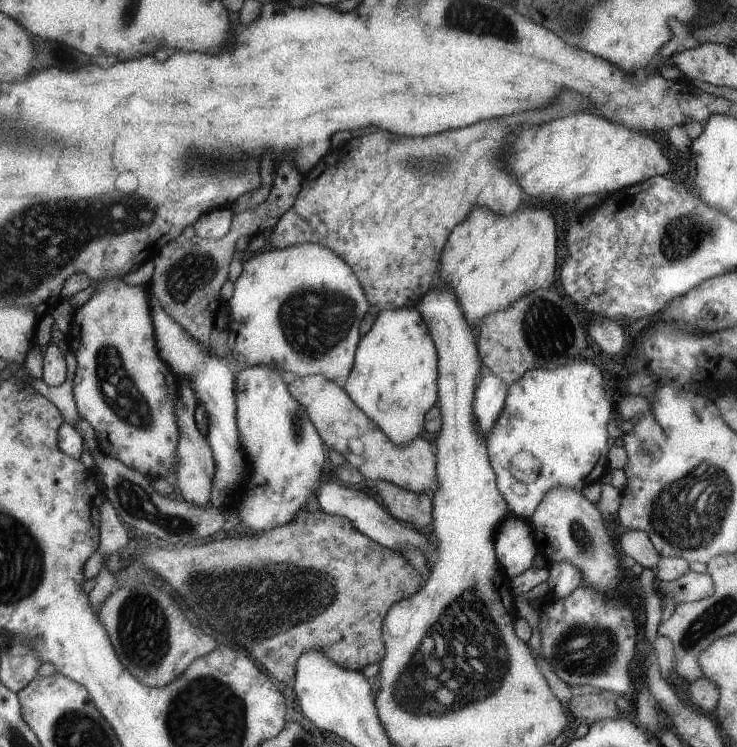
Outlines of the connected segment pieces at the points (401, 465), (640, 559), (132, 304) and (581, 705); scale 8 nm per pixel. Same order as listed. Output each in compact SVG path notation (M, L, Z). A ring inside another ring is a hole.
M306 375L296 378L289 386L292 396L306 409L306 414L312 421L315 429L319 430L323 444L337 451L345 461L358 470L365 478L377 481L378 479L395 484L400 488L413 493L424 493L433 496L438 489L437 480L437 454L433 456L433 448L427 442L427 438L419 435L410 443L403 445L394 444L374 421L371 421L353 401L347 396L341 386L341 382L335 382L324 378L322 375Z
M629 530L622 534L619 544L626 556L631 557L643 569L651 569L654 572L661 557L645 532Z
M108 277L107 279L100 279L95 284L94 293L91 294L89 300L73 311L72 324L70 325L71 331L66 336L66 342L76 362L75 377L72 381L72 396L78 411L78 418L85 420L93 428L97 435L97 448L106 456L112 457L118 462L125 464L128 468L145 475L149 478L149 481L160 477L173 476L173 473L177 470L177 443L180 438L180 432L177 432L177 416L173 414L173 412L176 412L175 402L178 389L175 388L177 386L175 378L173 376L165 376L165 374L171 374L169 366L165 366L158 356L158 352L155 352L154 326L150 316L150 295L147 292L147 287L143 285L127 285L123 281L123 277Z
M583 694L583 696L571 697L567 708L573 717L595 723L602 719L620 717L614 701L614 697L604 694Z

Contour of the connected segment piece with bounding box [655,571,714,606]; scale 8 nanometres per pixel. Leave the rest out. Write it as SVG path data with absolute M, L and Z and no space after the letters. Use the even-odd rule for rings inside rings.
M692 571L669 583L656 582L655 586L660 588L658 594L661 598L665 594L673 597L674 606L677 603L697 601L714 594L714 581L707 574Z

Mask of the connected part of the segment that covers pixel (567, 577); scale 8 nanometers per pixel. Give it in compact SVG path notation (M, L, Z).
M569 560L549 565L547 585L550 596L564 598L583 584L581 570Z

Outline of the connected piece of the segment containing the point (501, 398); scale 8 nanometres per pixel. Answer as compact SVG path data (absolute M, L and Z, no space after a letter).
M498 375L483 376L479 387L475 390L473 415L478 421L478 430L486 436L498 419L506 401L506 385Z

